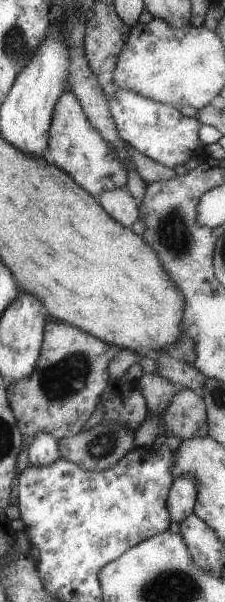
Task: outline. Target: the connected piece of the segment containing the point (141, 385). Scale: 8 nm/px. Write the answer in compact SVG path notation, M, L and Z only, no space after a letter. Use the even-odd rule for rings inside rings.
M144 372L135 386L144 397L145 409L150 416L163 413L178 391L178 386L156 372Z

